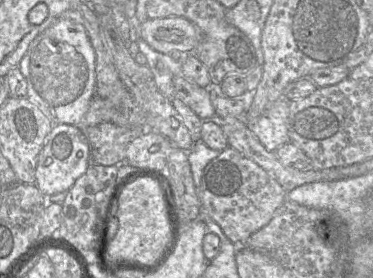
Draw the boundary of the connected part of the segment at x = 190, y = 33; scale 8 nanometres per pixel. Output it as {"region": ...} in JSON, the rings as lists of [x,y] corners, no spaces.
{"region":[[[184,17],[148,19],[140,25],[140,36],[154,50],[194,53],[200,42],[199,29]]]}

